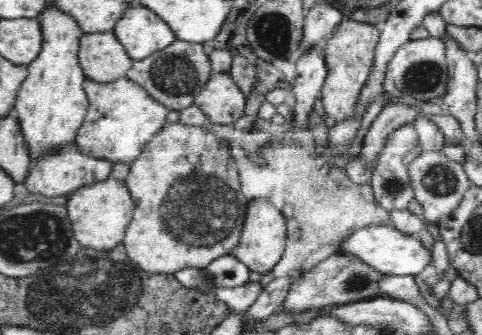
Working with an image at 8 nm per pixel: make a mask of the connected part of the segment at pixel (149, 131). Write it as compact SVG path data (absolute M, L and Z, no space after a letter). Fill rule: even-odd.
M127 75L108 83L88 77L83 86L88 107L84 121L76 131L74 142L84 155L106 158L111 162L133 162L144 143L148 143L167 123L166 115L169 109L156 101L146 87L142 87Z

